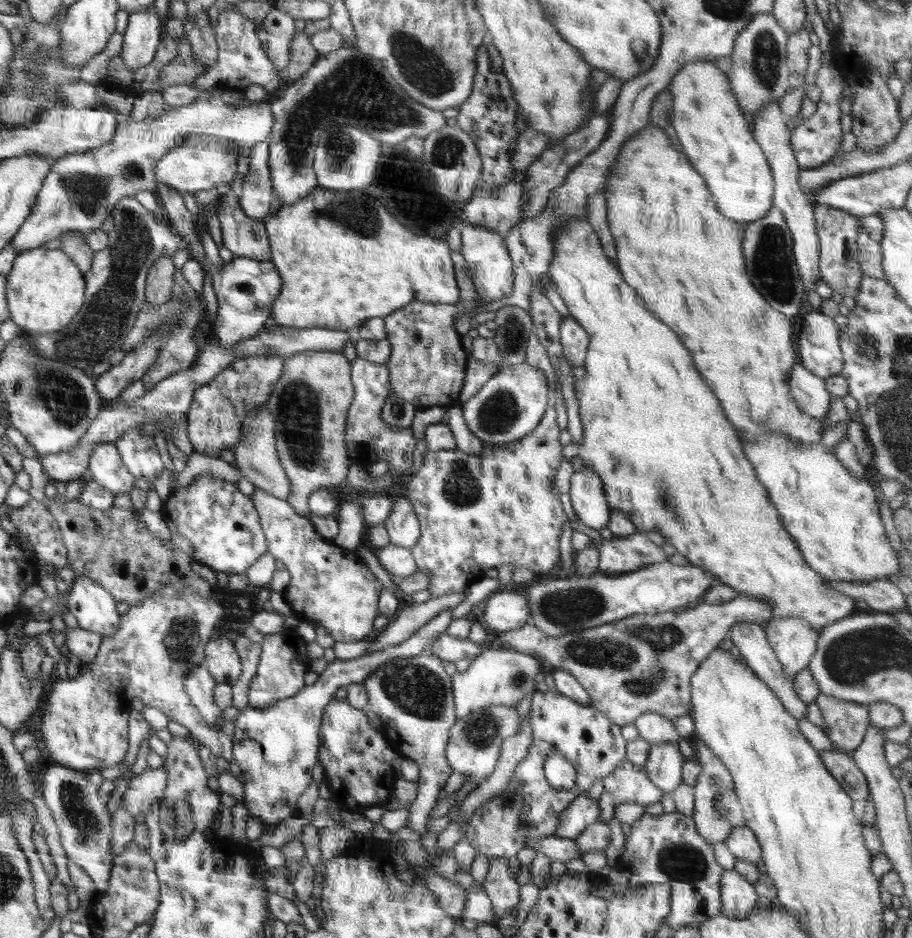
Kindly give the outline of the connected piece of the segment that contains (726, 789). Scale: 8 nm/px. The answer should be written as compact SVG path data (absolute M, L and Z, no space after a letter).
M699 740L694 746L694 757L697 758L696 761L701 766L701 773L693 786L695 790L693 821L697 833L707 842L712 844L725 842L729 838L730 832L739 826L746 825L747 820L726 765L710 750L710 747L706 746L706 743Z

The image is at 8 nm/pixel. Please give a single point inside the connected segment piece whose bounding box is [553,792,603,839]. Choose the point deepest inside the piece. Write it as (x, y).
(582, 811)

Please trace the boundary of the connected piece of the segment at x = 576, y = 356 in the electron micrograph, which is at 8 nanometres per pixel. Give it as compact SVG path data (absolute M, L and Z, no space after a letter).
M572 316L563 317L559 328L565 361L572 367L585 366L590 336Z

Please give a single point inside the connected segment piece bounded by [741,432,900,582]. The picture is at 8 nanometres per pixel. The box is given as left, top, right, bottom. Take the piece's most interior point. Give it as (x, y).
(834, 517)

